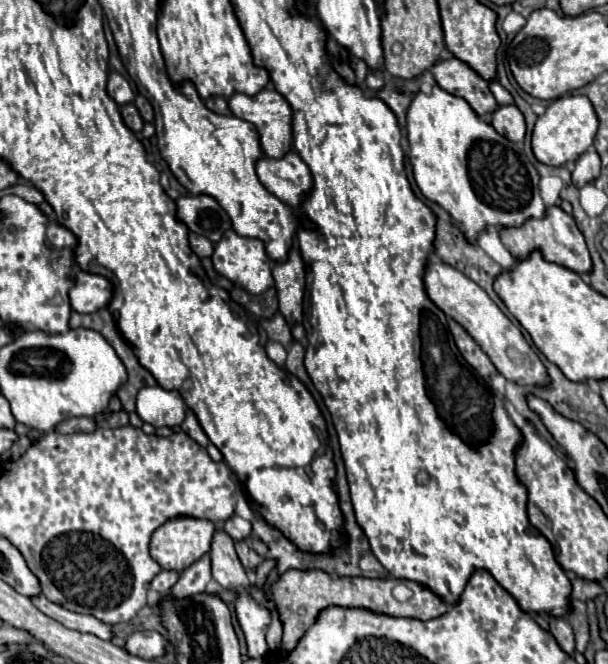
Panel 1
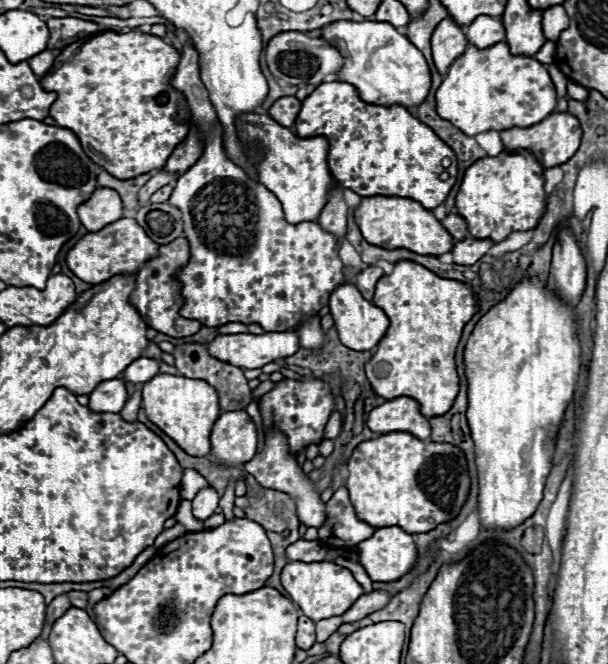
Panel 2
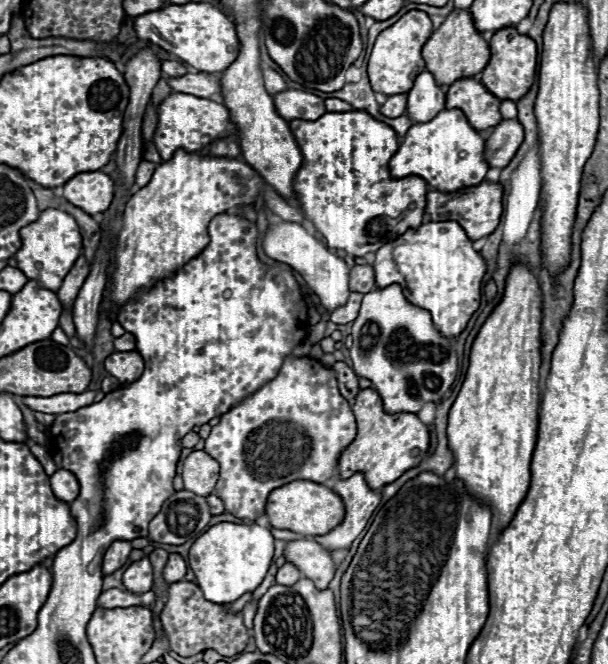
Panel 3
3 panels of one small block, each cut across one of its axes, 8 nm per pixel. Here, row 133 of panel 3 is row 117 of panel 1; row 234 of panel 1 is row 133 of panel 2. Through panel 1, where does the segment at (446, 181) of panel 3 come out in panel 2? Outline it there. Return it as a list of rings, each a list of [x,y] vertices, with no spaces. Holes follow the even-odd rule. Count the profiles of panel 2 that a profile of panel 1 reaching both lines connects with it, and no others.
[[[498,42],[482,50],[476,46],[468,46],[464,54],[450,66],[448,74],[444,76],[444,82],[436,92],[436,112],[440,114],[440,118],[452,122],[458,130],[462,130],[468,136],[476,136],[486,130],[500,132],[514,126],[528,128],[542,122],[546,116],[550,116],[554,108],[556,108],[556,90],[546,66],[532,56],[510,54],[510,48],[506,42]]]

